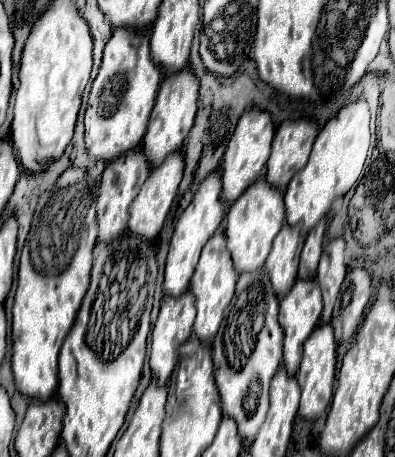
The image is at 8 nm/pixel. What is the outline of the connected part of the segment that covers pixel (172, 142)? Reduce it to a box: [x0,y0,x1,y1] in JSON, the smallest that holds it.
[143,67,199,167]

